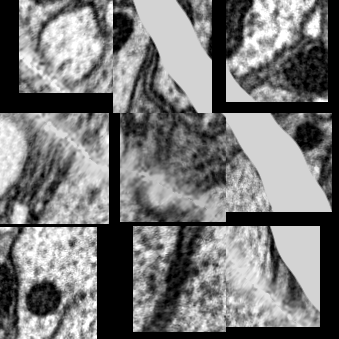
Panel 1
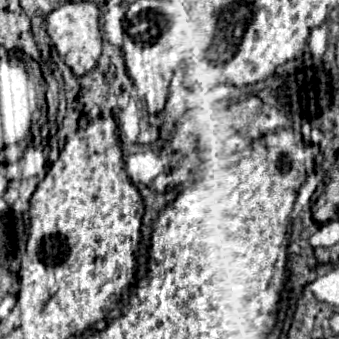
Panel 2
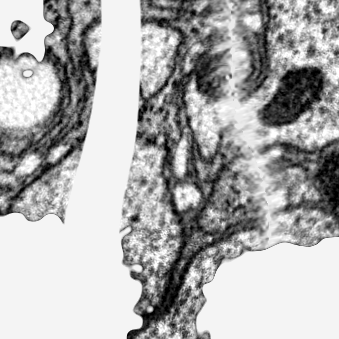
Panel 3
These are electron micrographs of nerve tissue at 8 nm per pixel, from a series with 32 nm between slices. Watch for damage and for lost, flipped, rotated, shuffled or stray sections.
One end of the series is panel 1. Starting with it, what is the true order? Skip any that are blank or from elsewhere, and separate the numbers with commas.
1, 2, 3

